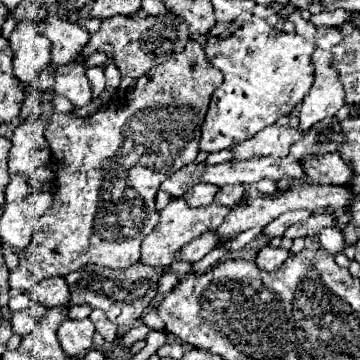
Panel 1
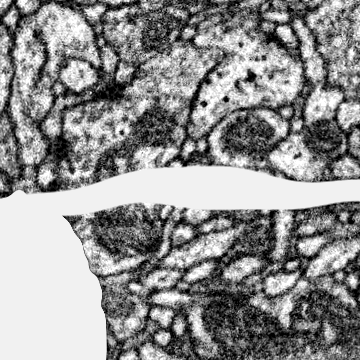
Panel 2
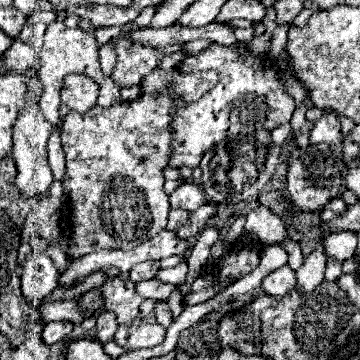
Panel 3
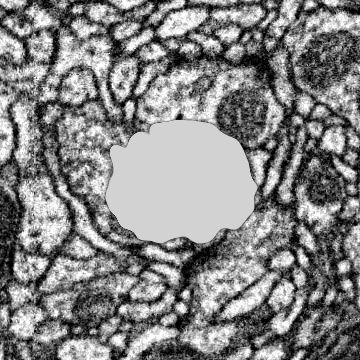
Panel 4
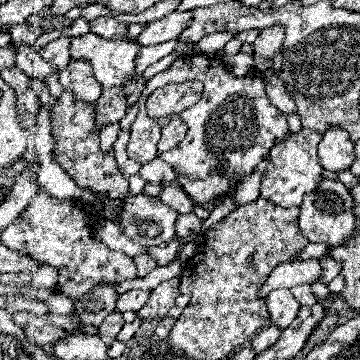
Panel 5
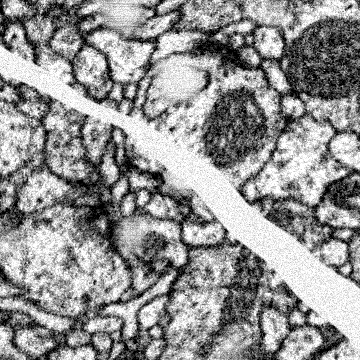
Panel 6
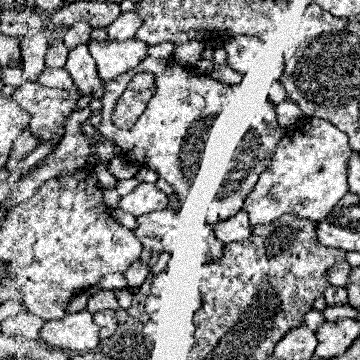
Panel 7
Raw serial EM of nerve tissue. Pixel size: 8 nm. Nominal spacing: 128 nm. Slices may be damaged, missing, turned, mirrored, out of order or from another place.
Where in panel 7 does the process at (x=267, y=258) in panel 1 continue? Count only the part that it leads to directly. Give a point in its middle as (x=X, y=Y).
(x=298, y=346)

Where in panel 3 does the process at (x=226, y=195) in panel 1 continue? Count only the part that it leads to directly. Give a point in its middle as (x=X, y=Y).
(x=198, y=220)

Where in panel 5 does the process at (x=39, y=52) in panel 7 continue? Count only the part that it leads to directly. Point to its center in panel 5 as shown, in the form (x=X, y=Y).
(x=25, y=33)

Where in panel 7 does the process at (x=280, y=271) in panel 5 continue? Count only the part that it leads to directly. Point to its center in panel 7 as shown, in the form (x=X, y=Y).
(x=338, y=276)

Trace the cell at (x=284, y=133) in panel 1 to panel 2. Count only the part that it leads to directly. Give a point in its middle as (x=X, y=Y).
(x=237, y=142)

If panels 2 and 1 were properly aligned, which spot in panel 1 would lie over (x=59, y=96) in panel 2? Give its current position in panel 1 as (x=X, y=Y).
(x=60, y=114)

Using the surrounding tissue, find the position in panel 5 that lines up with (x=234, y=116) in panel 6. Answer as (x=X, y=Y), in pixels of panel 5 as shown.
(x=223, y=131)

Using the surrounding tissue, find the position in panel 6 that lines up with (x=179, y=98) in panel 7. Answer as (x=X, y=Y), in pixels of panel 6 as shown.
(x=203, y=90)

